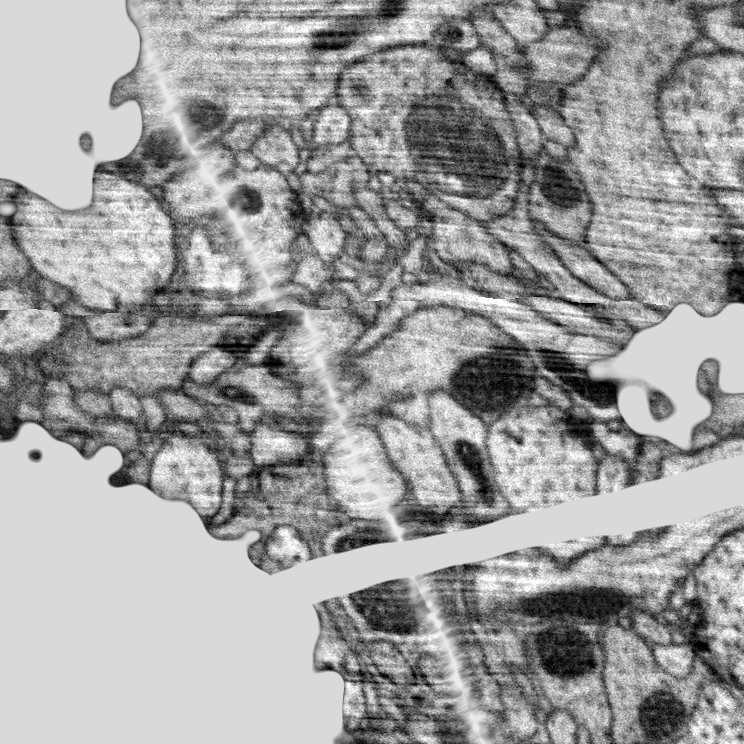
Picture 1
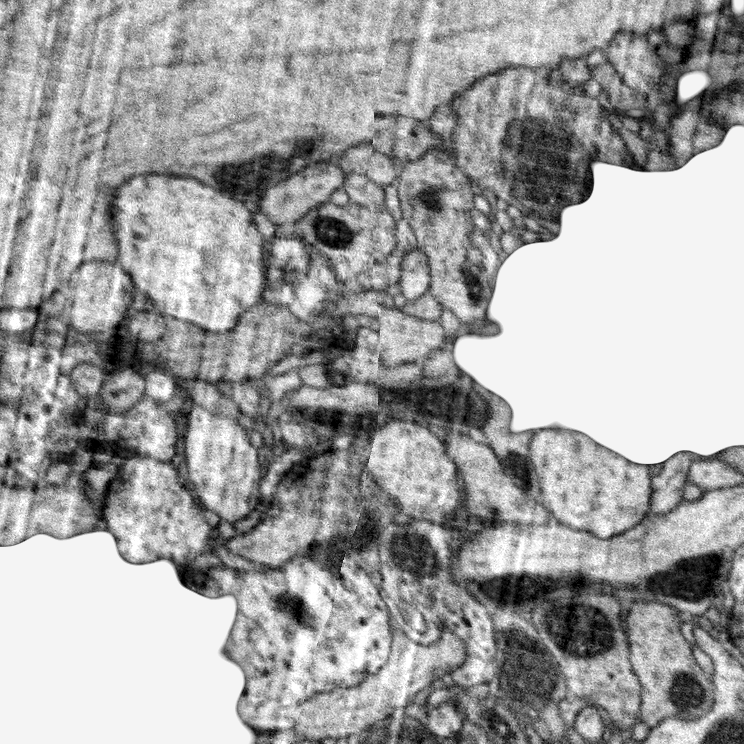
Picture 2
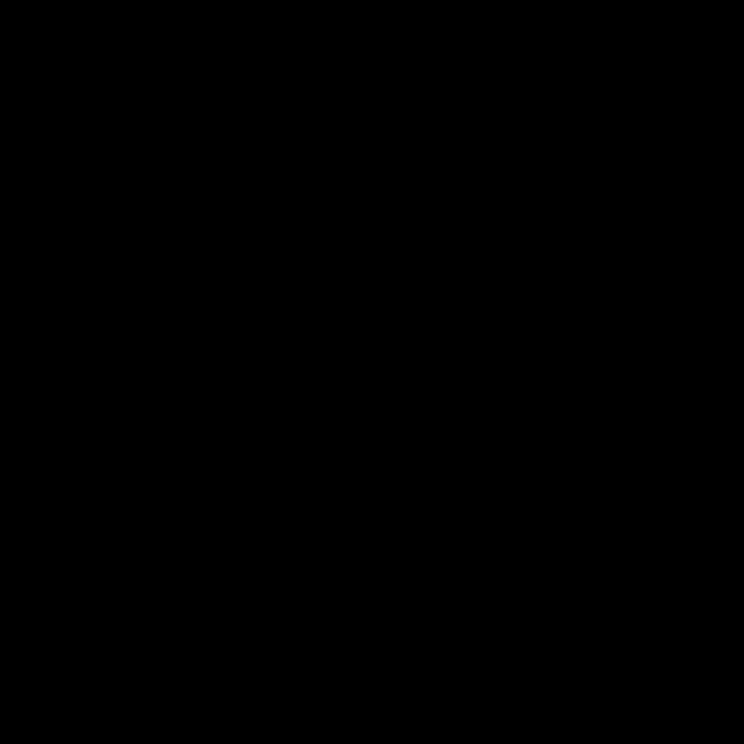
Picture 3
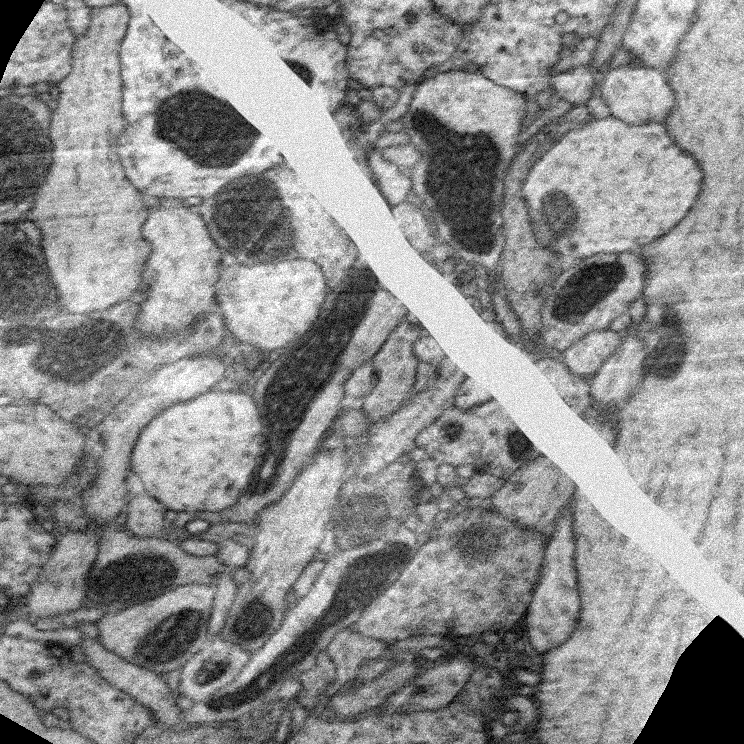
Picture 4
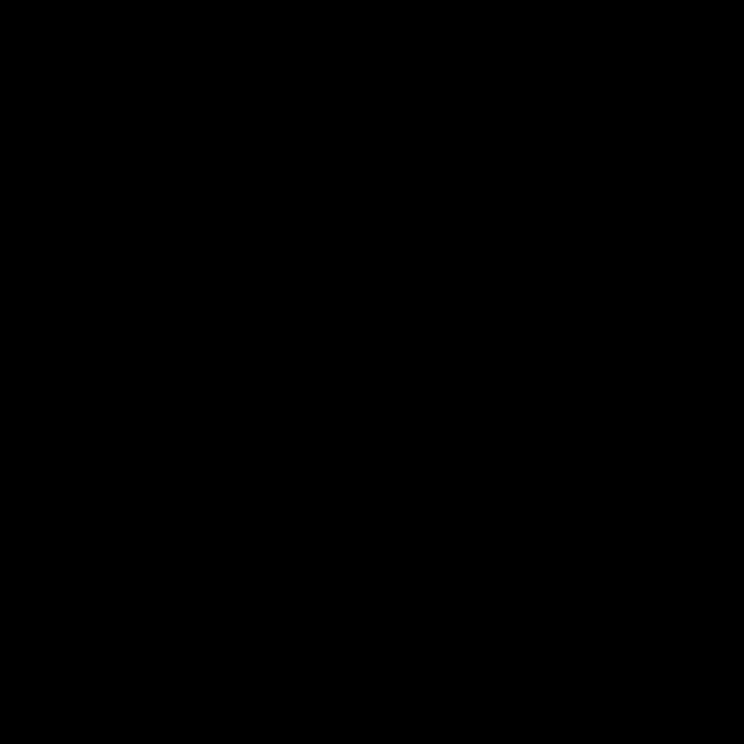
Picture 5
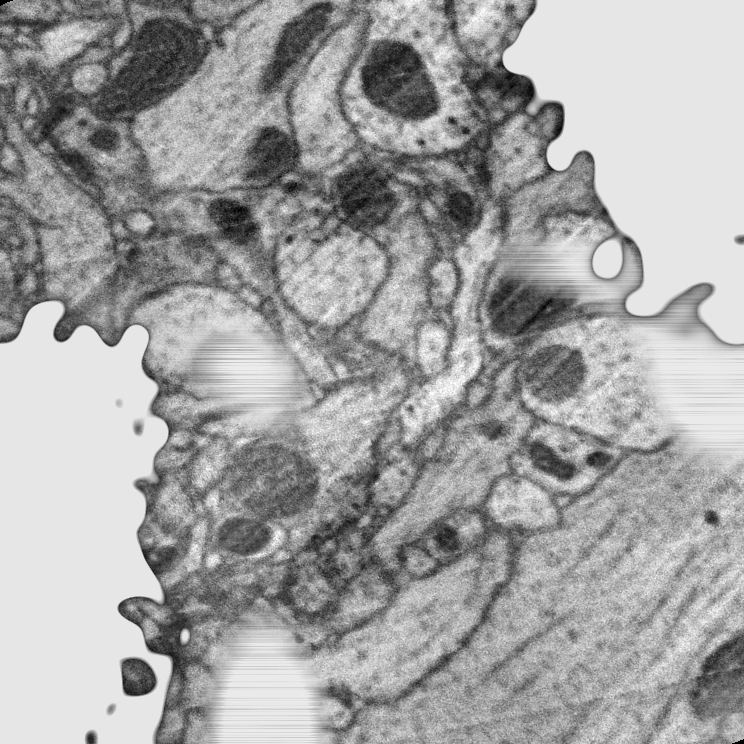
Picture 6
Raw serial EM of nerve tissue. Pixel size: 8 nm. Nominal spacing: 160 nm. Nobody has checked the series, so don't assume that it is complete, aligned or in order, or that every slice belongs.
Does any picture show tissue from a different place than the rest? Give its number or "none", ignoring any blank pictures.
none

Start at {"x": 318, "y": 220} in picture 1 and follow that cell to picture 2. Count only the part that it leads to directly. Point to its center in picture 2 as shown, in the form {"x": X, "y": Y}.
{"x": 415, "y": 278}

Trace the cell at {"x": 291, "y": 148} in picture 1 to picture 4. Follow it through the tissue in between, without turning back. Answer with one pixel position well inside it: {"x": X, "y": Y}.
{"x": 586, "y": 357}

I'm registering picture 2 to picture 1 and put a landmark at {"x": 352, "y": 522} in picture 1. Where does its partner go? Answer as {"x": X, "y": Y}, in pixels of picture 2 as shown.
{"x": 390, "y": 514}

